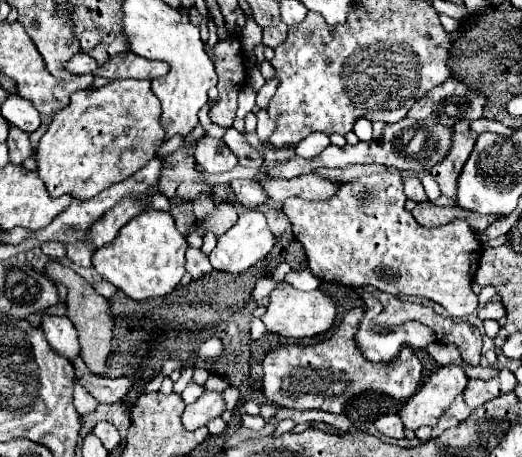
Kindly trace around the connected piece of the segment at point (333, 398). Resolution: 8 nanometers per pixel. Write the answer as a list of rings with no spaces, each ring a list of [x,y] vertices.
[[[352,308],[344,314],[340,320],[336,332],[314,346],[282,346],[274,352],[268,352],[262,366],[264,366],[264,396],[288,410],[324,410],[332,414],[340,414],[344,404],[360,394],[362,390],[380,390],[396,400],[410,398],[418,382],[422,378],[422,364],[416,358],[414,352],[400,352],[392,362],[386,364],[374,364],[368,362],[358,344],[356,344],[356,332],[360,326],[360,320],[364,316],[362,308]]]

